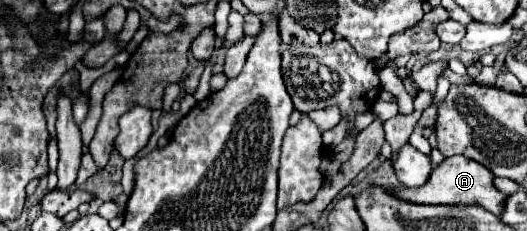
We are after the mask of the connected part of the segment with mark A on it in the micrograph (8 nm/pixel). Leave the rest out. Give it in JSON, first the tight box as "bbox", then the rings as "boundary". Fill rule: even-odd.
{"bbox":[388,155,502,215],"boundary":[[[454,155],[444,159],[440,165],[436,165],[428,177],[428,181],[422,187],[398,187],[398,189],[388,189],[394,197],[402,201],[412,201],[412,203],[424,203],[424,205],[468,205],[468,203],[478,203],[484,209],[492,211],[494,215],[502,215],[502,195],[494,183],[492,183],[492,173],[482,167],[480,163],[466,159],[464,155]]]}

